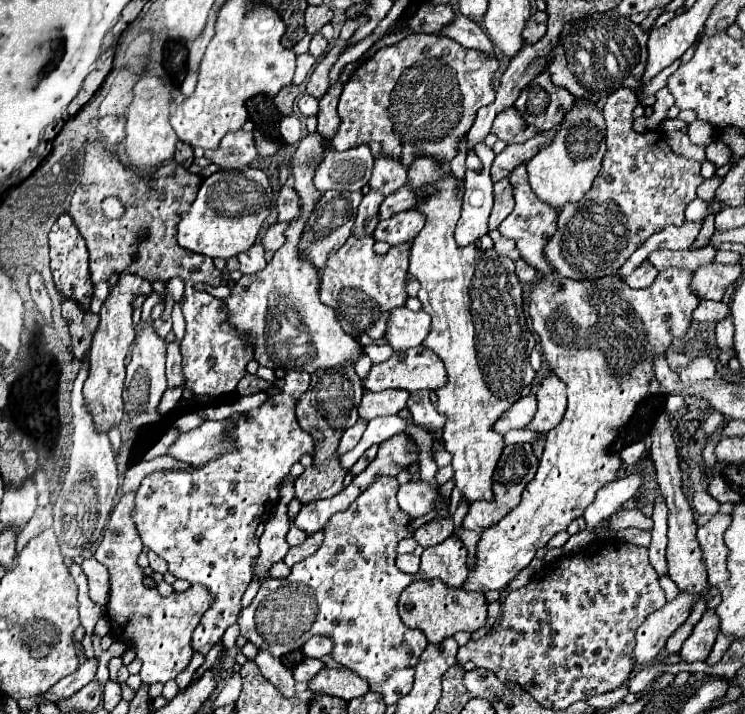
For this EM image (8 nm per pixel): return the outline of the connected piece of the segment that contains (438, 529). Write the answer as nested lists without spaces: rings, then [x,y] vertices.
[[[441,518],[441,520],[431,520],[429,524],[421,526],[415,530],[415,540],[419,546],[429,548],[435,544],[441,544],[445,538],[449,538],[453,534],[455,526],[453,526],[453,518]]]

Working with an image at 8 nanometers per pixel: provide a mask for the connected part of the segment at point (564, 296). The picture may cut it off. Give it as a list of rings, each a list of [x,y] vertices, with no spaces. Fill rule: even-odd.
[[[667,268],[659,272],[655,282],[647,288],[633,290],[617,274],[605,276],[599,280],[577,282],[557,272],[543,276],[533,284],[529,314],[533,320],[533,330],[539,336],[541,350],[551,370],[567,384],[567,410],[563,420],[547,432],[545,452],[537,468],[535,478],[525,486],[519,506],[507,514],[499,524],[483,530],[477,552],[475,566],[469,570],[469,578],[463,584],[463,590],[491,592],[503,590],[529,562],[535,558],[535,552],[561,530],[583,516],[585,508],[593,502],[595,492],[615,480],[615,474],[621,466],[619,454],[609,454],[607,446],[615,440],[617,430],[633,416],[635,406],[649,390],[649,380],[653,378],[653,356],[663,354],[673,338],[685,336],[691,326],[691,314],[699,306],[699,298],[689,290],[691,272],[679,268]]]

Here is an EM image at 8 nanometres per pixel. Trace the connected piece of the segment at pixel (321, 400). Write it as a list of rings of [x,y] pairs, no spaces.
[[[347,364],[347,368],[331,368],[327,372],[319,370],[311,374],[309,390],[297,402],[297,422],[315,440],[313,466],[305,468],[305,472],[295,480],[295,498],[301,504],[331,498],[343,490],[343,478],[347,470],[339,462],[337,448],[343,432],[357,422],[357,406],[361,402],[361,396],[363,384],[355,374],[353,364]]]

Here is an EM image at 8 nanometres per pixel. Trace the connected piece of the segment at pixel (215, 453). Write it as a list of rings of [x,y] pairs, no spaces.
[[[241,414],[231,416],[221,422],[203,422],[199,428],[181,434],[167,450],[167,456],[187,462],[191,466],[205,466],[209,460],[219,458],[235,448],[229,440],[227,430],[233,426]]]

